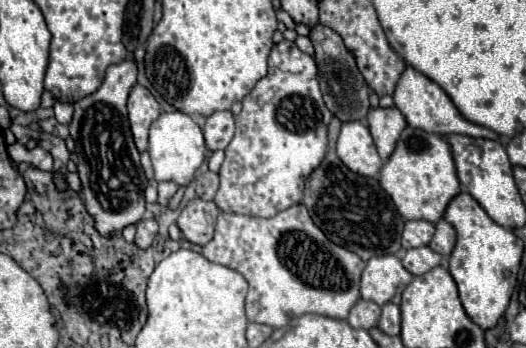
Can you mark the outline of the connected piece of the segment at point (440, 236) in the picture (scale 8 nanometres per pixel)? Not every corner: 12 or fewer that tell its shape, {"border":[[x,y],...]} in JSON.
{"border":[[445,220],[437,222],[429,248],[449,256],[455,246],[455,230]]}

